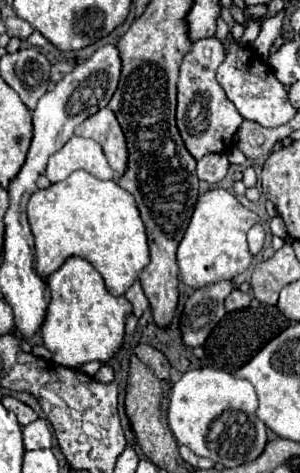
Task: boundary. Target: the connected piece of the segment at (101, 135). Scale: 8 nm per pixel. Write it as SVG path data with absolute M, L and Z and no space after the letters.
M101 108L97 114L89 116L75 128L77 136L93 138L101 144L115 174L123 174L127 168L127 146L123 130L109 108Z

